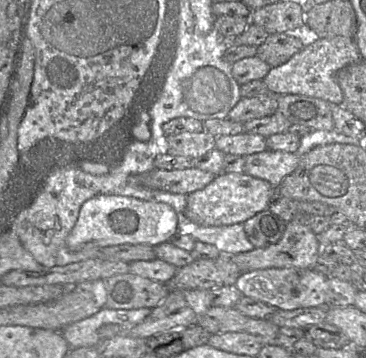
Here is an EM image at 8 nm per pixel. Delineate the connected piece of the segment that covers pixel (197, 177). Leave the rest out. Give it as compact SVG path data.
M197 167L171 171L154 168L145 173L129 176L129 183L164 192L188 195L203 189L214 178L215 175L211 172Z

